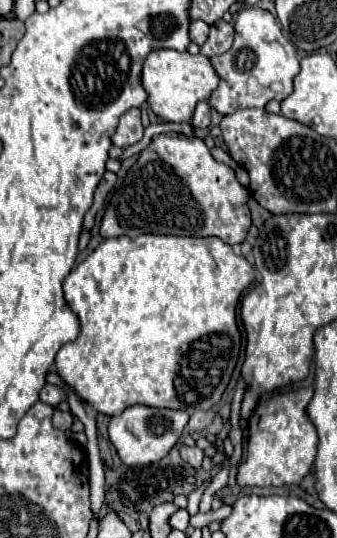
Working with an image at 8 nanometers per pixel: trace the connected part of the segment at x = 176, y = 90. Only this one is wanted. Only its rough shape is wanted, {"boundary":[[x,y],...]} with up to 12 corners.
{"boundary":[[152,51],[148,105],[164,121],[192,119],[220,77],[204,55]]}

